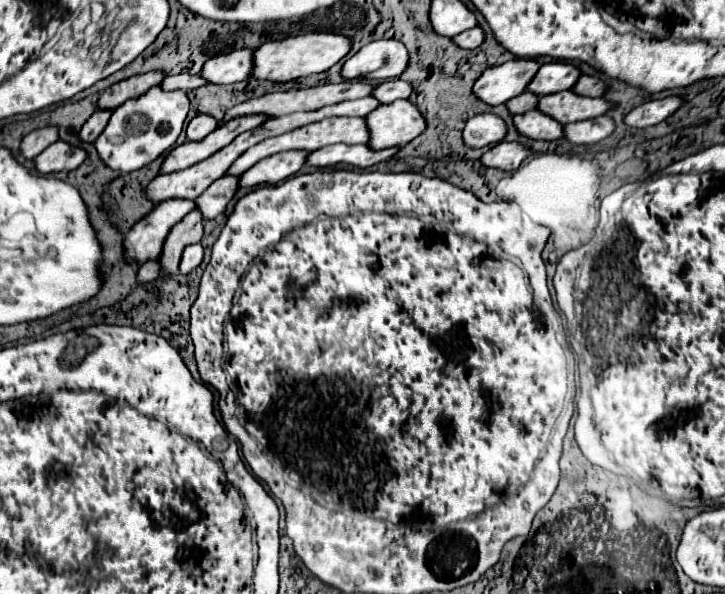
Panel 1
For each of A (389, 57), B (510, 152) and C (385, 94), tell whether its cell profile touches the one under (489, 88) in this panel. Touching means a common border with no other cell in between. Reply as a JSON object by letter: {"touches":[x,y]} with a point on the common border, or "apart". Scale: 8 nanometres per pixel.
{"A":"apart","B":"apart","C":"apart"}

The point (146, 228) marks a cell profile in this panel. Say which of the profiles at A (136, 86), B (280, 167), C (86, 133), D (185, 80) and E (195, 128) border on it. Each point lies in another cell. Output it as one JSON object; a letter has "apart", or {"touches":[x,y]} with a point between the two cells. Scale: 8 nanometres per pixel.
{"A":"apart","B":"apart","C":"apart","D":"apart","E":"apart"}

